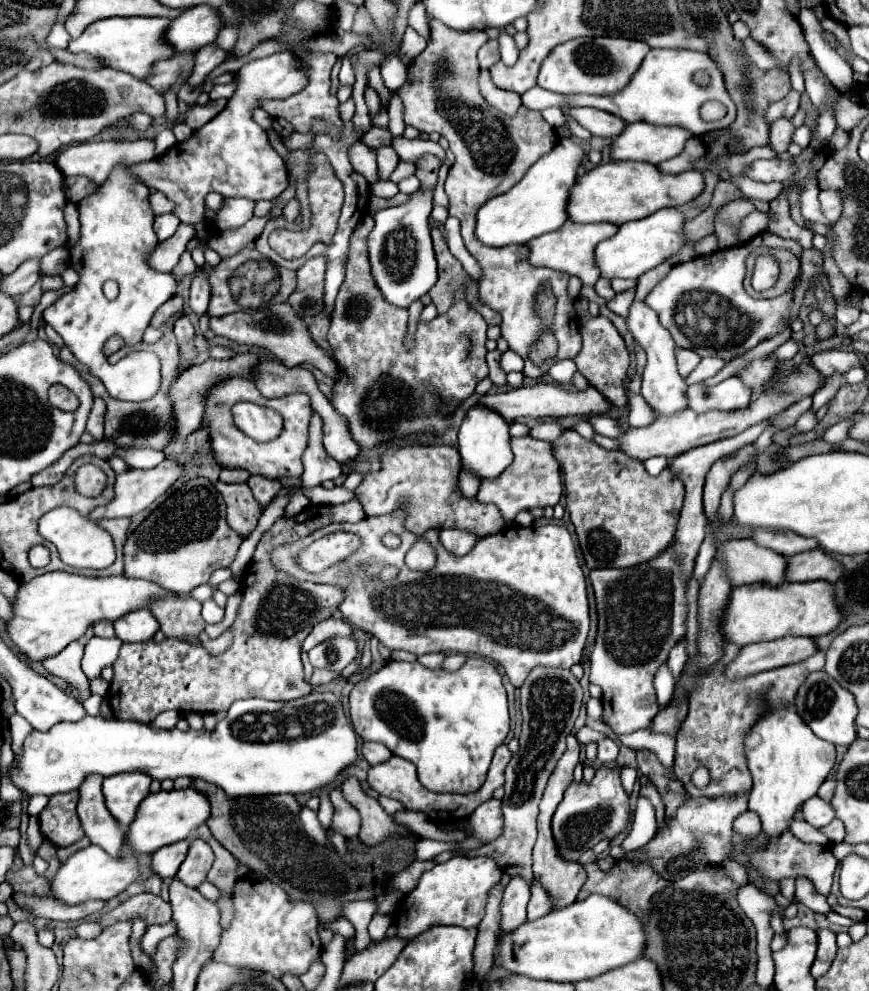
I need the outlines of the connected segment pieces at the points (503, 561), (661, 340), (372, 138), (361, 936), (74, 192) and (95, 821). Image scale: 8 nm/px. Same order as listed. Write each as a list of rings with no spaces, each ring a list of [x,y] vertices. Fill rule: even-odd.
[[[397,510],[395,514],[377,516],[377,518],[363,518],[357,524],[347,524],[347,522],[329,524],[313,532],[311,536],[307,536],[307,542],[303,538],[299,546],[305,548],[305,544],[319,540],[323,534],[327,536],[329,532],[339,532],[339,530],[361,536],[363,546],[341,564],[335,564],[333,568],[327,568],[325,572],[319,572],[319,574],[301,572],[301,568],[297,568],[295,564],[293,576],[307,582],[341,586],[345,592],[345,598],[339,604],[339,612],[357,628],[379,638],[379,642],[385,644],[389,650],[405,650],[417,656],[429,654],[429,652],[449,652],[449,650],[483,656],[501,664],[515,688],[521,688],[523,680],[535,666],[571,668],[573,664],[581,660],[581,650],[585,646],[585,638],[589,632],[589,602],[587,602],[587,590],[585,590],[585,576],[577,560],[575,544],[565,526],[561,524],[547,524],[539,528],[509,526],[499,534],[479,538],[467,556],[449,554],[439,541],[440,529],[433,528],[423,537],[435,548],[437,564],[433,566],[433,570],[425,572],[425,576],[423,572],[413,572],[405,566],[405,554],[417,542],[417,536],[403,528],[401,510]],[[385,534],[401,536],[401,546],[387,548],[383,544]],[[361,562],[367,564],[365,574],[357,574],[351,578],[341,576],[341,570],[345,570],[345,566],[355,566]],[[385,566],[399,568],[399,576],[390,582],[380,581],[379,574],[381,574],[381,568]]]
[[[633,302],[631,304],[631,312],[627,316],[627,328],[647,354],[647,366],[645,366],[643,382],[641,382],[641,396],[647,400],[647,404],[659,416],[671,416],[673,412],[679,412],[681,408],[687,408],[689,406],[689,398],[687,398],[687,388],[689,386],[685,382],[685,378],[677,372],[675,342],[671,338],[671,332],[661,326],[657,314],[645,302]]]
[[[372,126],[370,130],[364,134],[362,142],[370,148],[377,149],[381,146],[390,146],[394,137],[386,128]]]
[[[347,902],[343,906],[343,912],[345,912],[345,918],[351,920],[351,924],[355,924],[355,952],[359,952],[371,940],[367,926],[373,914],[377,912],[375,904],[373,902]]]
[[[63,176],[63,186],[61,188],[65,188],[65,198],[69,202],[77,204],[85,196],[91,196],[99,188],[99,184],[93,184],[85,176]]]
[[[87,776],[85,784],[81,784],[79,788],[81,796],[77,804],[77,814],[91,844],[97,844],[111,856],[119,858],[123,848],[123,830],[121,826],[117,826],[117,820],[105,806],[101,784],[101,776]]]

